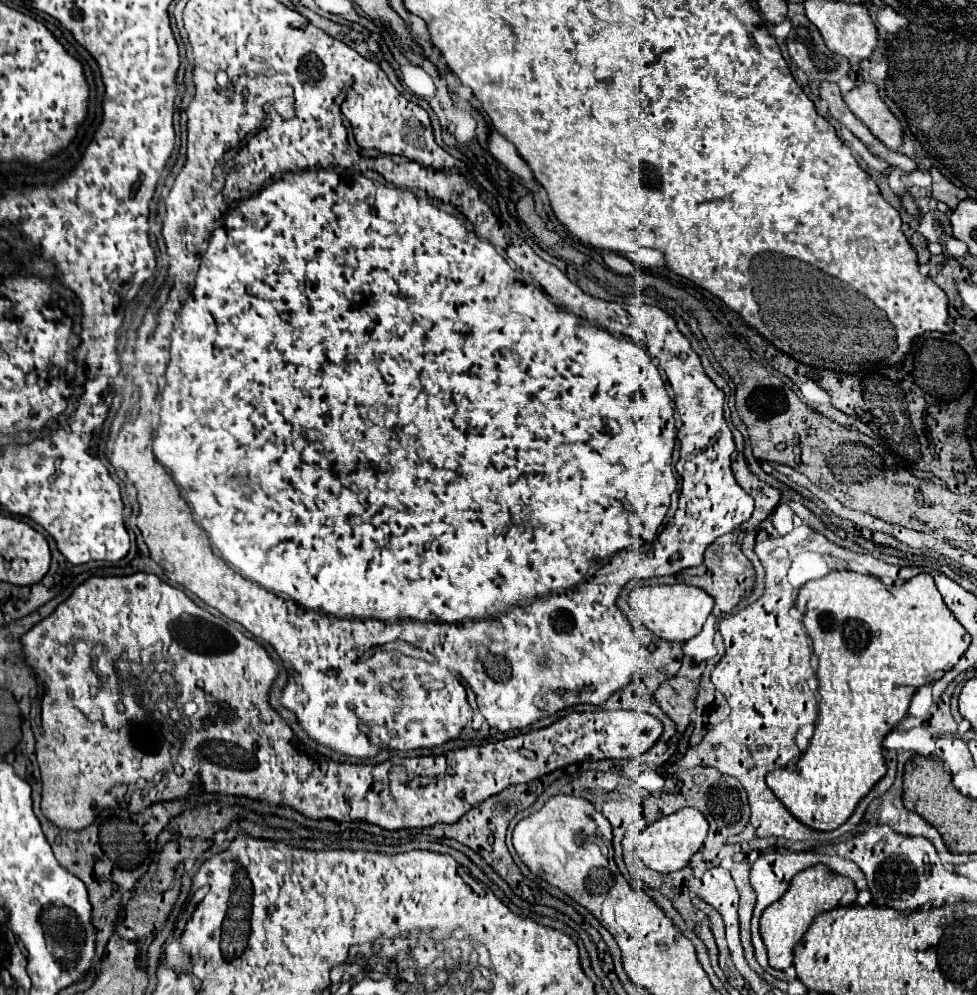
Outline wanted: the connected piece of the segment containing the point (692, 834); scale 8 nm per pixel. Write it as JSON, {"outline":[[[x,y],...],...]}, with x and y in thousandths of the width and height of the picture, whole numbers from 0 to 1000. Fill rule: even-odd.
{"outline":[[[699,812],[695,816],[689,816],[687,820],[681,820],[672,826],[660,830],[654,840],[650,856],[662,872],[668,872],[670,876],[679,876],[679,878],[691,876],[691,874],[701,872],[705,868],[707,860],[718,852],[718,848],[724,840],[724,832],[726,832],[726,828],[715,814]]]}

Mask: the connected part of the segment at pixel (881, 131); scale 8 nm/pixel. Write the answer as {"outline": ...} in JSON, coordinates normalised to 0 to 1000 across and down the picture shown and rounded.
{"outline":[[[879,84],[871,92],[863,94],[869,111],[912,151],[920,151],[924,145],[924,131],[916,115],[900,96],[896,84]]]}

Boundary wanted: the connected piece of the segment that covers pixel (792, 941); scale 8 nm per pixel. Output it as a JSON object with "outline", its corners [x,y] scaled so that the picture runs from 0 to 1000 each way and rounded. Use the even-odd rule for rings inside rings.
{"outline":[[[834,868],[812,880],[806,896],[781,915],[779,921],[779,941],[787,957],[787,969],[795,975],[806,975],[812,969],[812,953],[826,937],[830,925],[855,911],[871,911],[877,905],[877,892],[871,882],[859,880],[842,868]]]}

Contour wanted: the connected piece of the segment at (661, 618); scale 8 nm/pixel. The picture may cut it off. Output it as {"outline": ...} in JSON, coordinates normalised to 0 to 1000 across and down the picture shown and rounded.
{"outline":[[[679,587],[679,589],[654,589],[644,597],[644,609],[652,615],[656,627],[675,641],[687,645],[703,645],[713,639],[730,613],[730,601],[705,587]]]}

